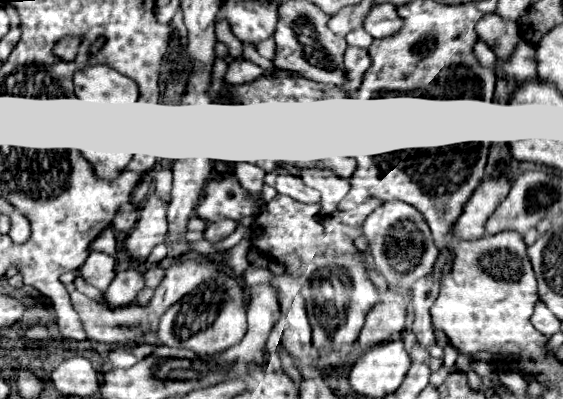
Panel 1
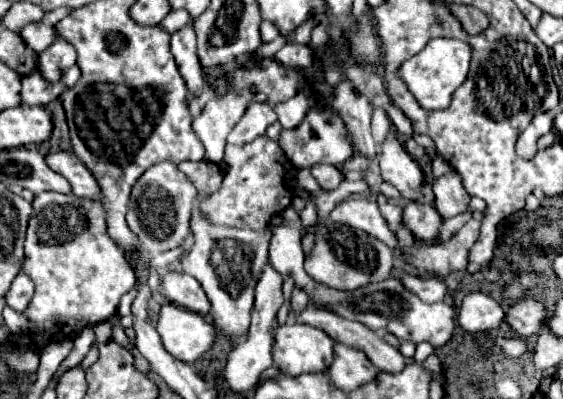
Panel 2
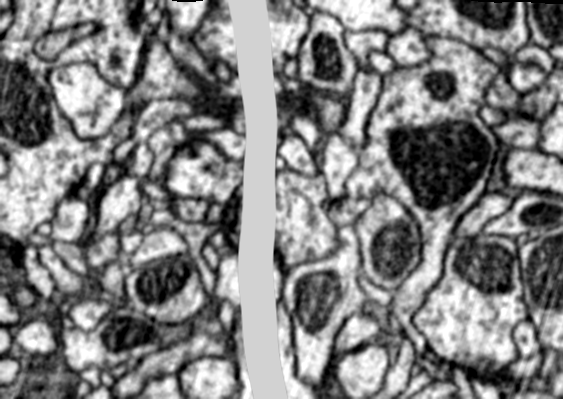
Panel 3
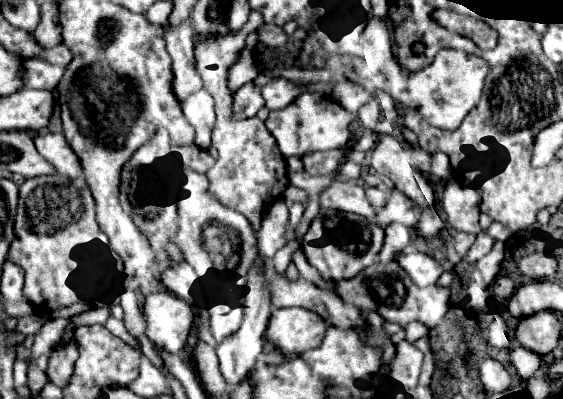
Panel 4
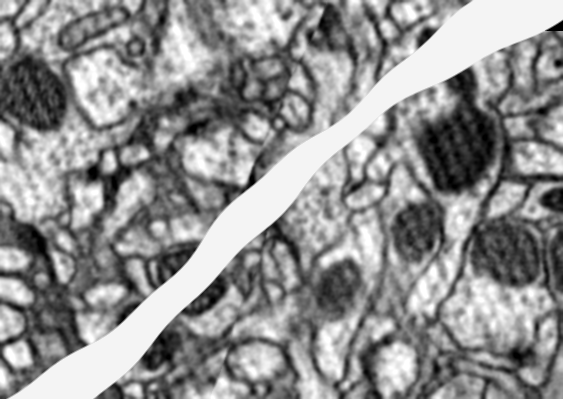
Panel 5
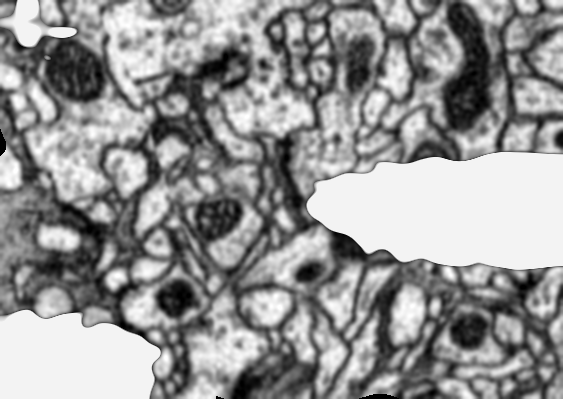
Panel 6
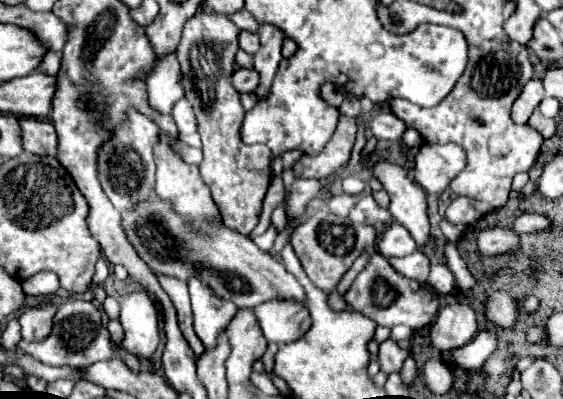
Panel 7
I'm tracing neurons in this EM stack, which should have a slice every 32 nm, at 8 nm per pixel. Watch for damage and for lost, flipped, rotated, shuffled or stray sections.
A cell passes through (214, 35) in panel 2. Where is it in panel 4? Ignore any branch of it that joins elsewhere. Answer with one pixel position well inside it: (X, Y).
(223, 8)

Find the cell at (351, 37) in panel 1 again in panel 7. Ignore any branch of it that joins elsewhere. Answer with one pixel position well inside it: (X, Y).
(144, 15)

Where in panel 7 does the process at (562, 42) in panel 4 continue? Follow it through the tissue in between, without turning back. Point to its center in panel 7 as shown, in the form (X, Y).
(519, 28)

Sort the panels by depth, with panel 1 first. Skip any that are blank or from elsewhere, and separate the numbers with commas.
1, 2, 3, 4, 5, 6, 7

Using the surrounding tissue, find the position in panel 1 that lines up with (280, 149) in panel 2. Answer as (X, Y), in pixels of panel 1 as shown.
(264, 205)

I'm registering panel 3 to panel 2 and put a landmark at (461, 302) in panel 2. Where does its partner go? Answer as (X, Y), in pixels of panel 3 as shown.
(57, 328)

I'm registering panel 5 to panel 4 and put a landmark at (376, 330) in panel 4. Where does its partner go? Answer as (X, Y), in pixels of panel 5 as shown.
(170, 388)

